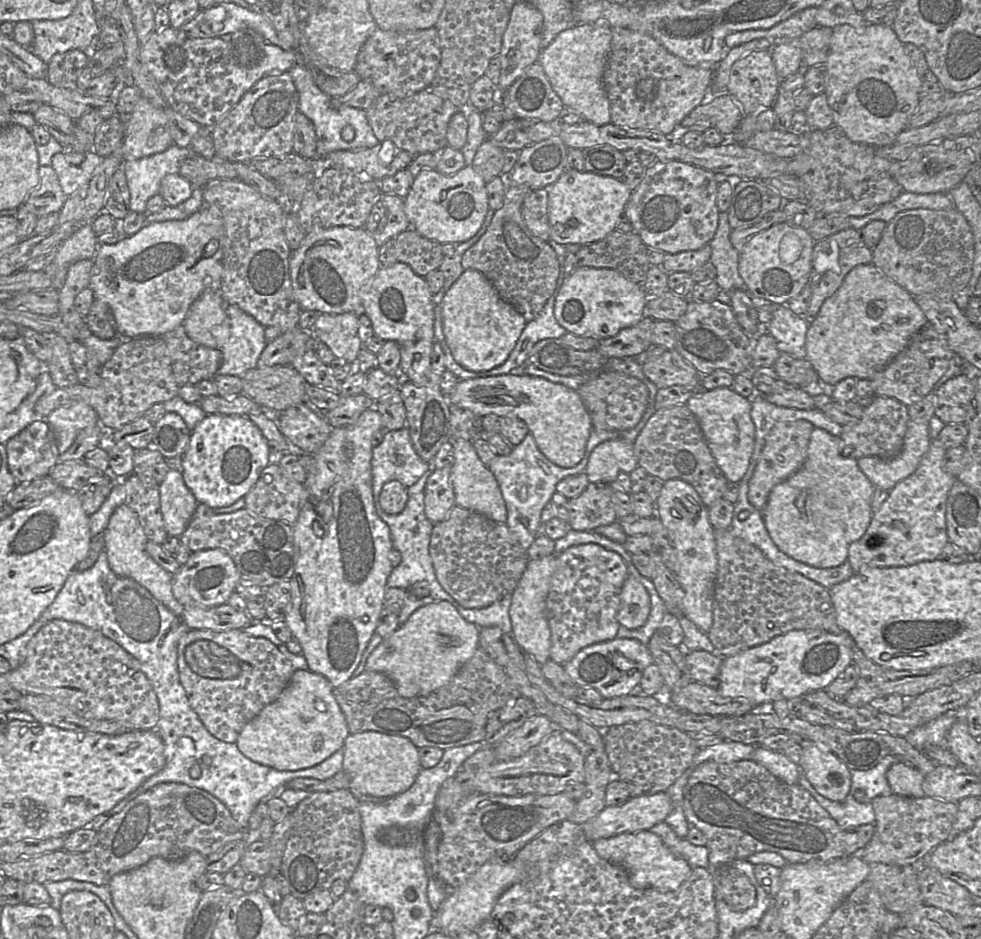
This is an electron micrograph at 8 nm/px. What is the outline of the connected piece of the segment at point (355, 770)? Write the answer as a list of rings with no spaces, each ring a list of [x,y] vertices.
[[[376,731],[349,734],[344,742],[343,772],[359,800],[382,800],[408,790],[422,769],[418,748],[406,737]]]

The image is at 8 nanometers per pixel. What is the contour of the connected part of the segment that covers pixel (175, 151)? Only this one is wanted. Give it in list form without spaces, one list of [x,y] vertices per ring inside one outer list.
[[[174,144],[161,153],[123,162],[131,211],[147,213],[147,202],[159,193],[161,180],[168,174],[179,173],[182,162],[195,155],[192,147]]]

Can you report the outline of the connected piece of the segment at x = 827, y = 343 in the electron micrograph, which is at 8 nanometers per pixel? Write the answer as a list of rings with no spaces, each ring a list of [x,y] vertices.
[[[873,264],[858,265],[844,278],[838,290],[822,305],[809,325],[806,335],[806,359],[813,365],[824,385],[824,393],[831,396],[831,388],[847,377],[872,379],[885,369],[910,343],[928,320],[904,288],[889,279]]]

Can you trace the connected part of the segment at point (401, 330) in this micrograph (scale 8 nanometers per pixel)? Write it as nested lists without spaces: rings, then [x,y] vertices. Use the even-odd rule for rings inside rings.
[[[401,262],[382,266],[362,293],[360,313],[370,319],[375,336],[397,343],[401,355],[400,370],[417,387],[425,387],[429,381],[435,342],[434,309],[433,295],[425,278]]]

